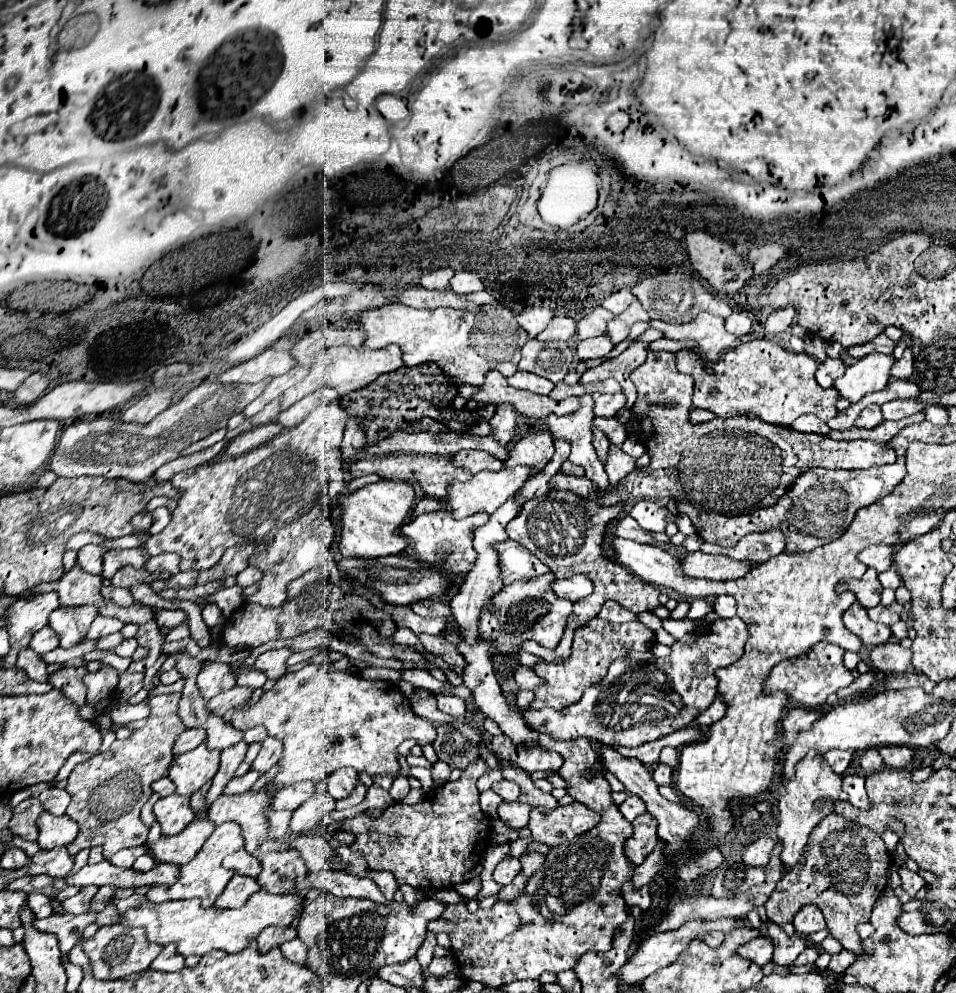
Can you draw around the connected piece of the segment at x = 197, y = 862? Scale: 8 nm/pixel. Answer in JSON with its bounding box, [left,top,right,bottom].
[147,821,243,908]

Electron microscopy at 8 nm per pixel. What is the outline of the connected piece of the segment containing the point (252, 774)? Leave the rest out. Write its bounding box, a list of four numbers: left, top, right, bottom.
[223,771,261,795]

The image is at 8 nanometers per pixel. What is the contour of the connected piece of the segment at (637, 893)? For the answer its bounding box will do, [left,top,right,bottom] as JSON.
[621,881,652,913]

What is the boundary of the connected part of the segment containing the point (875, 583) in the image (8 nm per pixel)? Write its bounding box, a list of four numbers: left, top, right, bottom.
[849,569,883,609]

